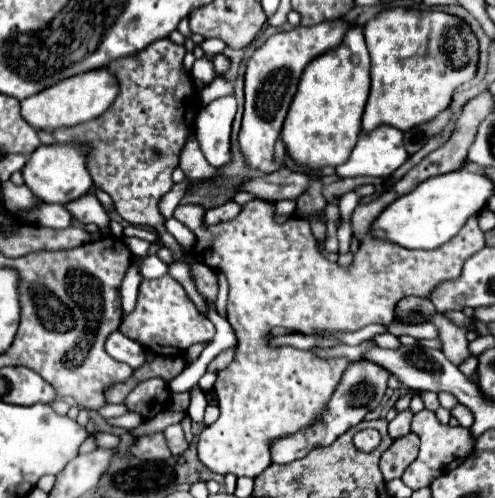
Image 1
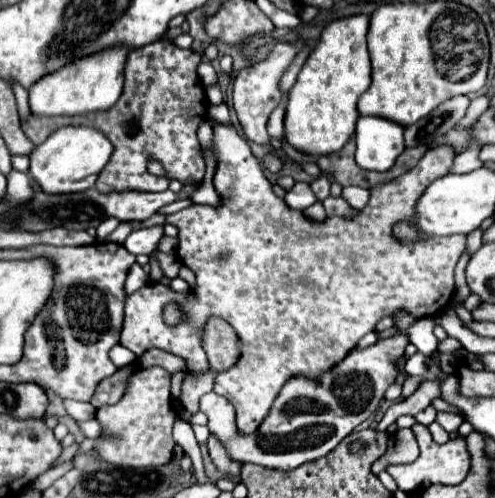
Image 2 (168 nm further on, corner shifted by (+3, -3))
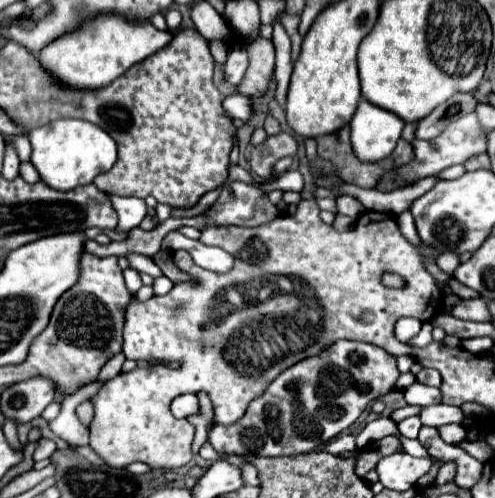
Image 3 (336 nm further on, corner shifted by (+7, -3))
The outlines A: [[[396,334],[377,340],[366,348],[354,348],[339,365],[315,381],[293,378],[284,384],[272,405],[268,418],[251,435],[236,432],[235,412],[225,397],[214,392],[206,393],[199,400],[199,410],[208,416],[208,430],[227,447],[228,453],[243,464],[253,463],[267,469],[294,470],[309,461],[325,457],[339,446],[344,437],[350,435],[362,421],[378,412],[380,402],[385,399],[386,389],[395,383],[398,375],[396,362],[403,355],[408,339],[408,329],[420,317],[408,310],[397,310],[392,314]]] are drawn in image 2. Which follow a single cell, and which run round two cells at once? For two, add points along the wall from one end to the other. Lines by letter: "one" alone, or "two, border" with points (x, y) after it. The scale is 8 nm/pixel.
A: one

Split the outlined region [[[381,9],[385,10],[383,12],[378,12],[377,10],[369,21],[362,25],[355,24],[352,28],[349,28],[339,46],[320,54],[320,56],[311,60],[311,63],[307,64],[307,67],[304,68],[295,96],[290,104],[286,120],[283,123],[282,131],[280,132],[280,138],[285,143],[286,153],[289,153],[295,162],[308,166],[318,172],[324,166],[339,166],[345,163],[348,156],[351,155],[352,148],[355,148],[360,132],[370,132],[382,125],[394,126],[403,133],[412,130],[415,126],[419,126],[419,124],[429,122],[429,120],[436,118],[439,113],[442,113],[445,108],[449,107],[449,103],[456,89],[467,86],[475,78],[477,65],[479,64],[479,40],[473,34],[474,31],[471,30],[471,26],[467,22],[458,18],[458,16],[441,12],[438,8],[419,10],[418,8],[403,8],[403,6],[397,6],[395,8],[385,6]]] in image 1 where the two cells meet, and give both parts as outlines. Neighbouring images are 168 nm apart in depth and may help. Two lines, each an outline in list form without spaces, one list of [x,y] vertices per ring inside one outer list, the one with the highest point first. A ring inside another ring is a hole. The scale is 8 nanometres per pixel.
[[[385,6],[381,9],[385,10],[377,10],[369,21],[362,24],[371,64],[370,91],[362,115],[362,131],[370,132],[378,126],[388,125],[404,133],[436,118],[449,107],[456,89],[473,81],[479,64],[479,40],[467,22],[438,8],[419,10]]]
[[[361,24],[349,28],[339,46],[307,64],[280,132],[286,153],[295,162],[319,172],[324,166],[336,167],[347,161],[362,132],[362,115],[370,91],[370,69]]]

